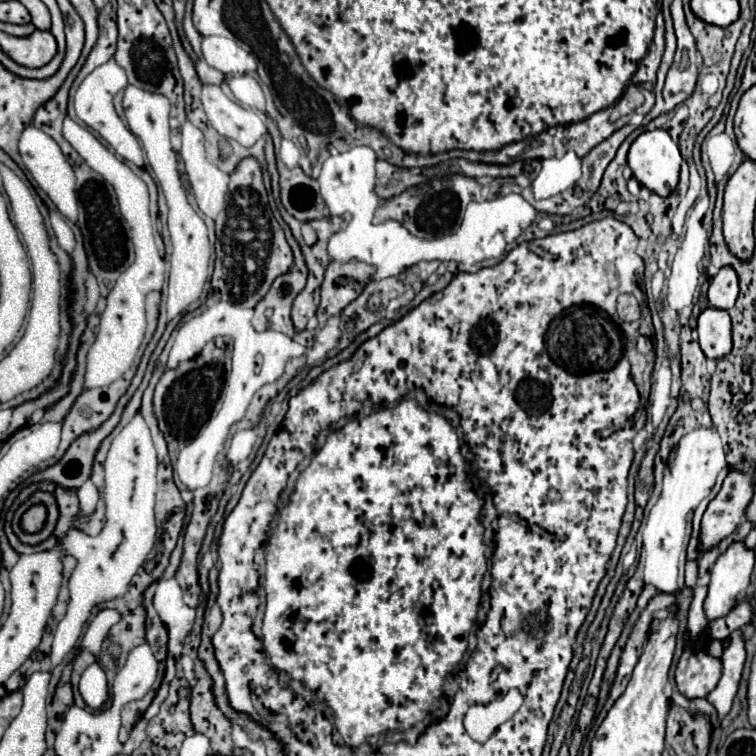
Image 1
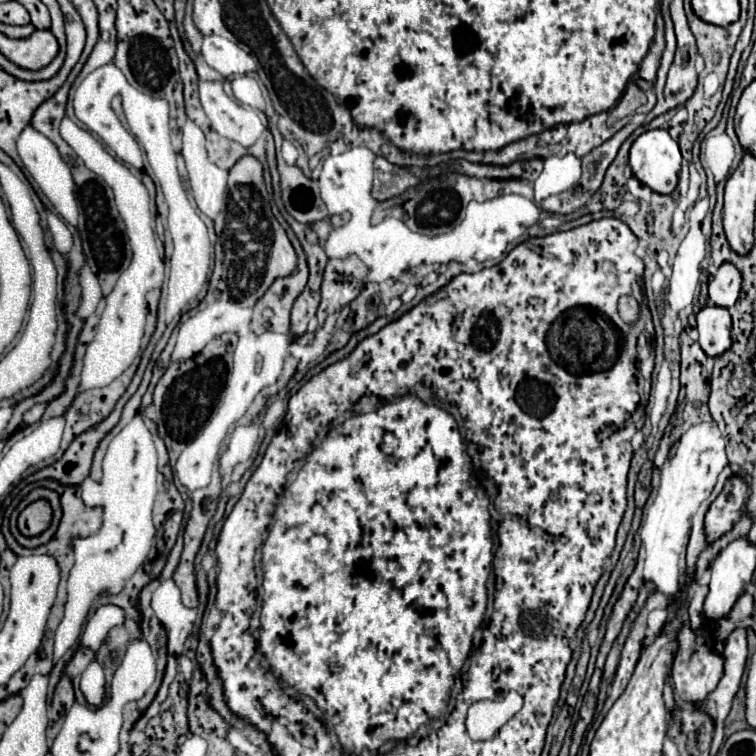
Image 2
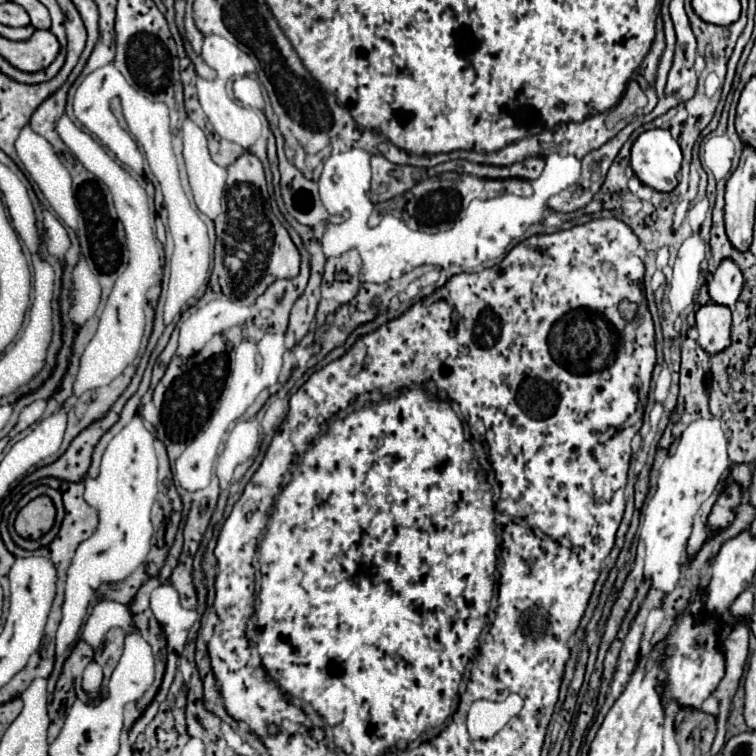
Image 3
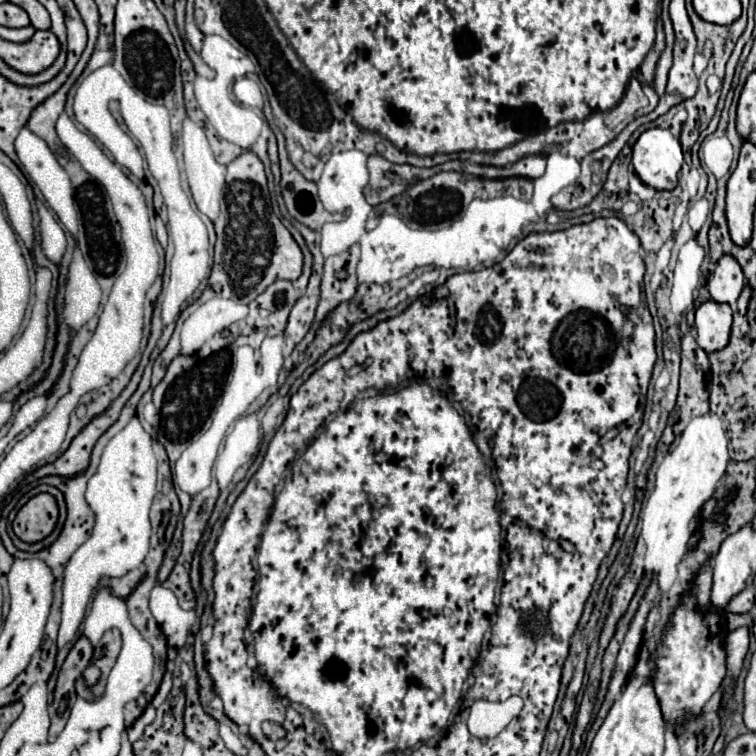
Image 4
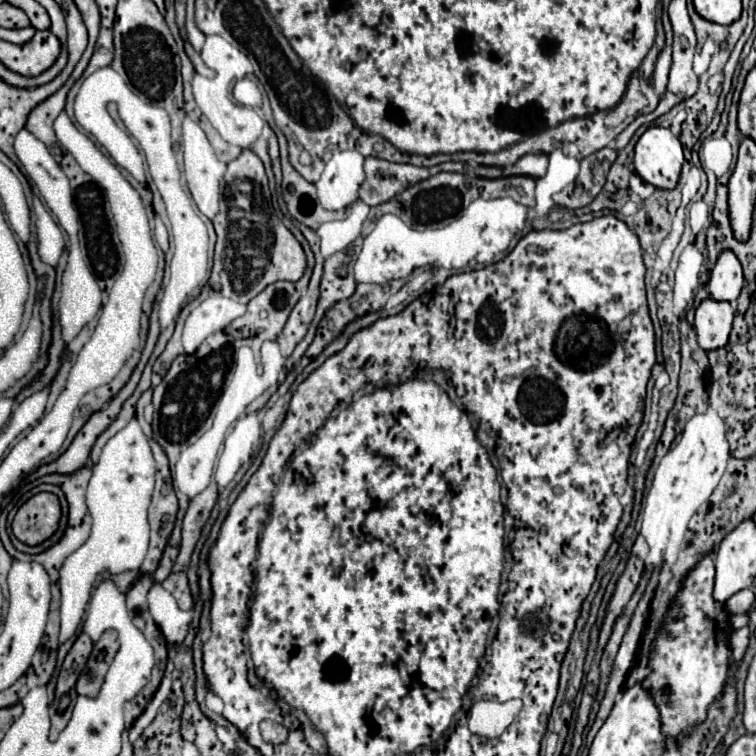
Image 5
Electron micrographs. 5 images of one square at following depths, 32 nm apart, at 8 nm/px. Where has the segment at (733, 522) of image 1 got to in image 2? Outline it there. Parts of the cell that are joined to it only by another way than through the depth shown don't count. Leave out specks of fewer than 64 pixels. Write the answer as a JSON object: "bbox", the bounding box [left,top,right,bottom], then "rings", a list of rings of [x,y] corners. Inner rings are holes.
{"bbox":[706,478,748,540],"rings":[[[728,478],[724,484],[724,490],[720,496],[712,502],[708,514],[706,514],[706,534],[708,540],[716,540],[716,536],[722,536],[732,528],[732,524],[740,518],[744,502],[748,498],[748,484],[742,478]]]}

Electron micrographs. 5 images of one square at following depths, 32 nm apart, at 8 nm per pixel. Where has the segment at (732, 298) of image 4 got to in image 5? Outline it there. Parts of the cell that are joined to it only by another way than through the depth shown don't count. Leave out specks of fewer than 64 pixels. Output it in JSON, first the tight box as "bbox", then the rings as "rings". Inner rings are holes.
{"bbox":[708,250,742,302],"rings":[[[722,250],[712,272],[710,272],[710,282],[708,290],[714,300],[728,300],[736,302],[740,290],[742,290],[742,266],[732,250]]]}

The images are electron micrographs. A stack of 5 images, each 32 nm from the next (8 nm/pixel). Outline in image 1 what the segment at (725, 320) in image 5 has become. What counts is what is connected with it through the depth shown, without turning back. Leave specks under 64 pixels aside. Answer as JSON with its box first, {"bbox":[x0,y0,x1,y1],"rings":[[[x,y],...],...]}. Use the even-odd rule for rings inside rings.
{"bbox":[698,308,732,360],"rings":[[[706,308],[698,316],[698,334],[700,334],[700,348],[704,350],[706,358],[718,360],[732,350],[732,336],[730,336],[730,314],[720,308]]]}

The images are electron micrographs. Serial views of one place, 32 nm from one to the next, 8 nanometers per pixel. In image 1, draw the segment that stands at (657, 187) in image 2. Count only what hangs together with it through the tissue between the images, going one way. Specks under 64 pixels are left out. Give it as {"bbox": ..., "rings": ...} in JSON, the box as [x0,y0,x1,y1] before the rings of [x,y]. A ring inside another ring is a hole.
{"bbox":[628,130,680,196],"rings":[[[650,130],[650,132],[642,132],[630,146],[628,150],[628,166],[632,168],[634,178],[644,184],[646,188],[650,188],[652,192],[660,194],[660,196],[668,196],[674,192],[674,188],[678,186],[678,172],[680,172],[680,150],[678,144],[670,138],[670,134],[666,130]]]}

